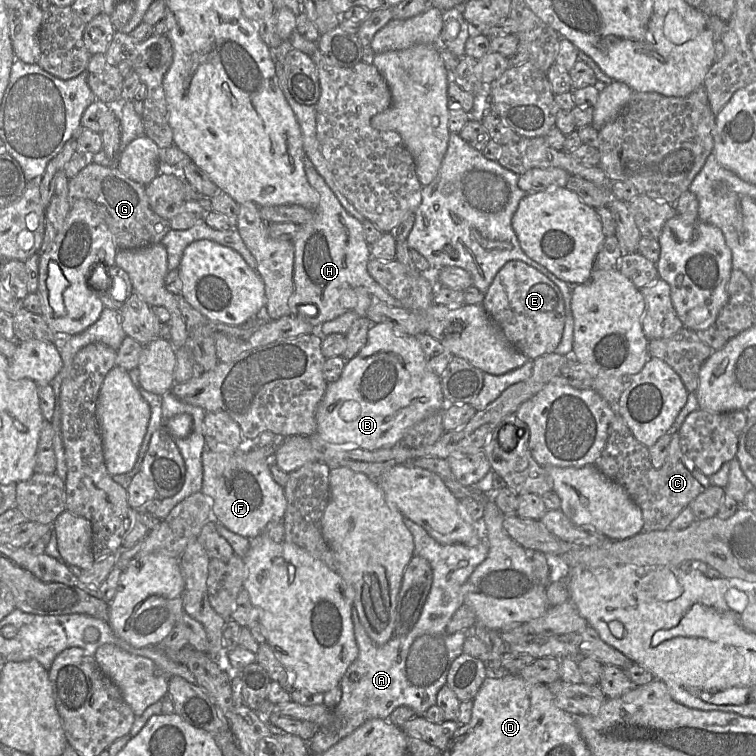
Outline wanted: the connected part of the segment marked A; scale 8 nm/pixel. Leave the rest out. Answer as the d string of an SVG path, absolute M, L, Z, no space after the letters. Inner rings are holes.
M404 517L404 524L413 535L414 555L426 559L433 572L432 586L420 617L407 635L393 636L384 645L377 645L367 635L357 610L352 605L351 618L359 654L346 670L339 685L342 698L333 708L335 717L338 719L338 727L319 729L310 741L305 741L308 743L309 753L323 754L366 721L374 718L388 720L399 706L407 706L416 716L424 716L431 706L436 705L437 693L446 685L453 661L463 653L464 640L469 630L448 634L446 626L463 604L465 583L476 567L488 556L487 536L484 532L484 538L473 547L463 544L444 545L408 518ZM353 673L359 676L357 681L350 679Z

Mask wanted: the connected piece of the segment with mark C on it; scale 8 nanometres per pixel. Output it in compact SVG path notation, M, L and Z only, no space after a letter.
M617 412L608 429L608 439L601 456L594 463L609 479L617 482L642 510L643 531L669 528L673 519L712 484L710 478L688 462L681 450L678 432L671 430L669 452L662 467L655 468L648 447L633 436L623 417Z

